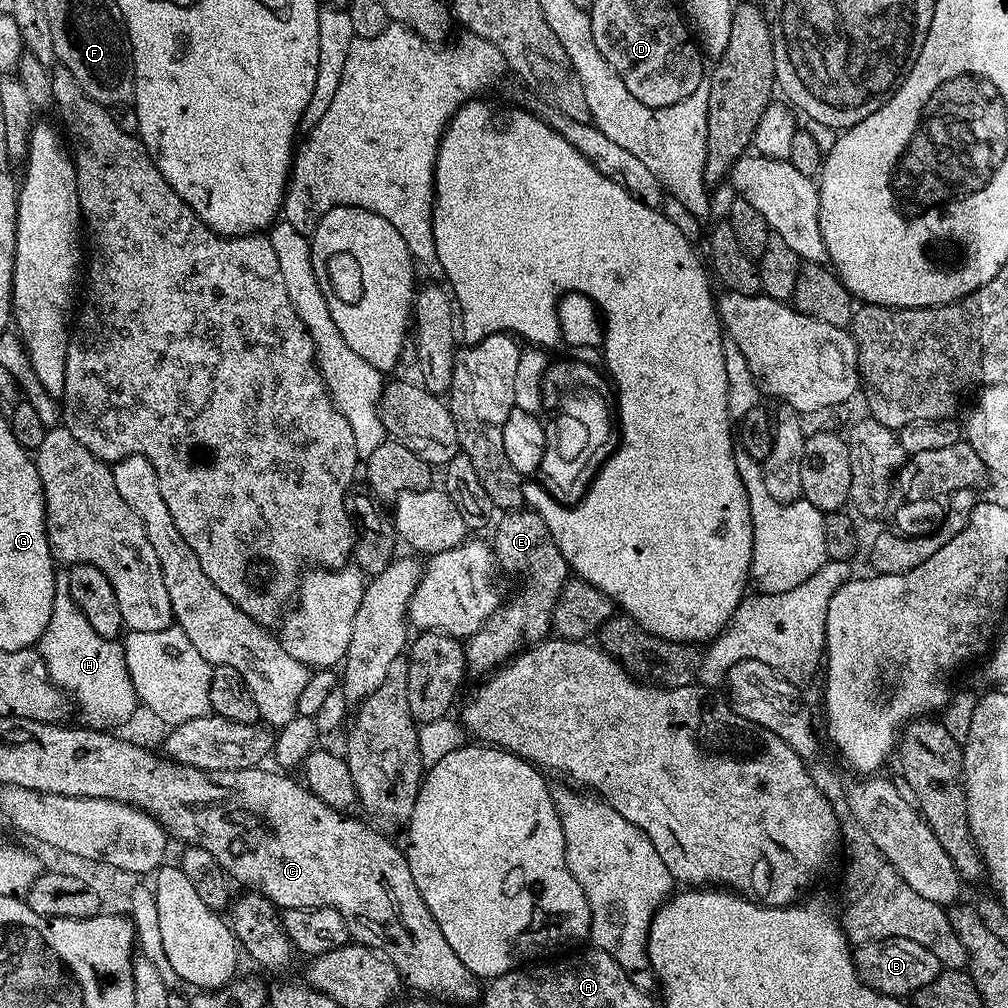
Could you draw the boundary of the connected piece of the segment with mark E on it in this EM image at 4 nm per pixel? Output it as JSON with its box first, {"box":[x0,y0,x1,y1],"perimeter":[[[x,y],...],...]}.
{"box":[463,510,570,674],"perimeter":[[[508,510],[503,513],[500,521],[497,519],[496,533],[490,537],[492,550],[496,554],[496,563],[501,569],[508,572],[528,572],[528,581],[524,584],[524,589],[513,598],[512,601],[501,603],[494,614],[473,636],[467,637],[463,641],[464,662],[469,673],[484,672],[491,674],[497,668],[508,663],[513,656],[517,655],[525,648],[531,648],[534,644],[539,644],[550,632],[552,609],[556,607],[556,601],[564,587],[570,579],[570,569],[568,563],[558,550],[554,538],[548,533],[546,522],[531,510]]]}

